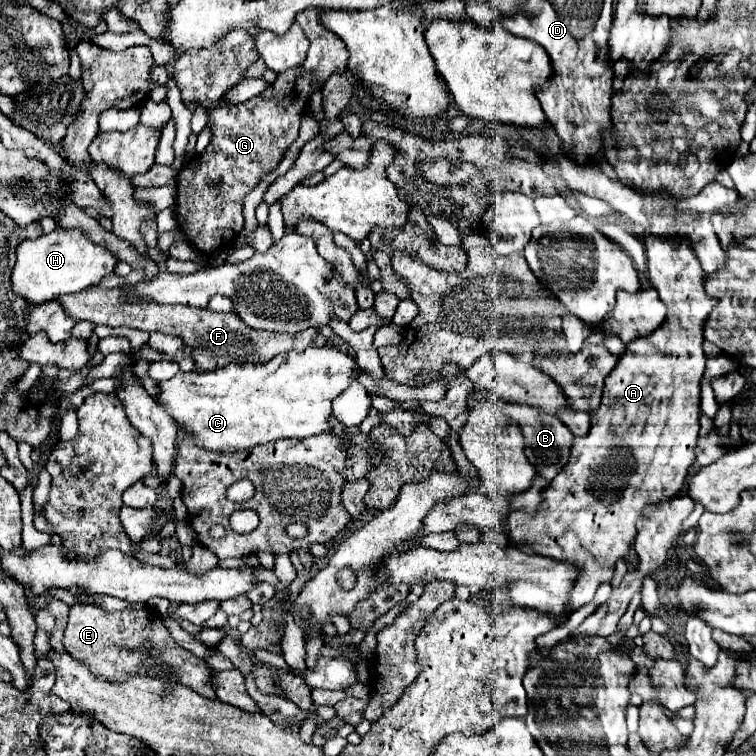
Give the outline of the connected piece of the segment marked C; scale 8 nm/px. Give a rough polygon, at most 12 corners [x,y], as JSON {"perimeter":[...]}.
{"perimeter":[[334,347],[178,371],[156,403],[230,453],[326,433],[356,377]]}

